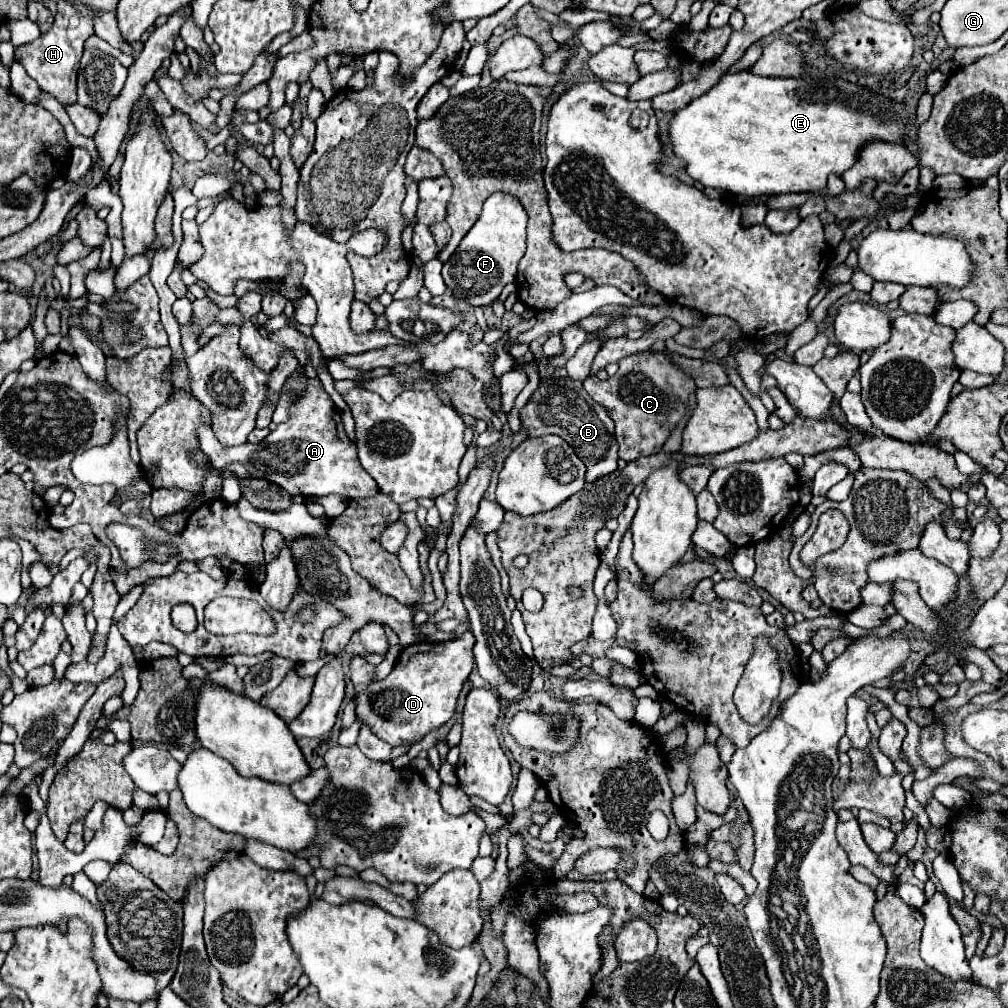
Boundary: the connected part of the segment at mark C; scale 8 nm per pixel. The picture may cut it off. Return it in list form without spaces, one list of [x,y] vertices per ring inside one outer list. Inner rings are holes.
[[[646,350],[622,358],[620,370],[604,382],[596,376],[590,376],[588,380],[584,380],[584,390],[594,402],[602,404],[608,410],[616,426],[616,440],[620,446],[618,454],[622,460],[630,462],[662,450],[672,430],[686,416],[688,398],[698,390],[698,386],[690,376],[686,376],[668,360],[666,350]]]

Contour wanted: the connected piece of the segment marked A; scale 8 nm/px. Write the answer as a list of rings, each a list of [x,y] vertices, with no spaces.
[[[310,380],[308,392],[290,408],[290,418],[272,430],[262,442],[224,446],[216,440],[210,426],[202,426],[198,430],[198,440],[200,450],[208,456],[214,468],[224,470],[226,466],[240,462],[252,478],[264,478],[296,496],[320,498],[338,494],[344,498],[368,498],[378,492],[376,480],[372,480],[372,476],[368,476],[360,466],[356,446],[348,440],[334,402],[322,390],[318,380]]]

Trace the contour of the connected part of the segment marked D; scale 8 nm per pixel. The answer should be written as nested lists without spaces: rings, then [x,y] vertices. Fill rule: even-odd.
[[[466,632],[460,640],[444,644],[418,642],[402,648],[392,672],[384,680],[372,682],[364,690],[356,692],[356,720],[368,724],[372,732],[390,746],[416,742],[430,730],[440,728],[454,716],[456,696],[474,668],[472,648],[472,632]]]

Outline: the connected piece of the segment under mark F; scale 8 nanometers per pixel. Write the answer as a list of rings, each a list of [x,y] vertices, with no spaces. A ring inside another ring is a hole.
[[[496,192],[484,202],[484,208],[482,208],[478,222],[470,228],[470,232],[460,242],[458,250],[450,256],[450,260],[444,262],[444,268],[442,268],[444,284],[448,286],[448,290],[452,290],[458,296],[460,302],[468,302],[470,306],[480,306],[480,308],[490,306],[494,300],[498,300],[498,296],[506,284],[516,282],[518,260],[526,252],[526,220],[528,218],[526,218],[524,206],[510,194]]]

